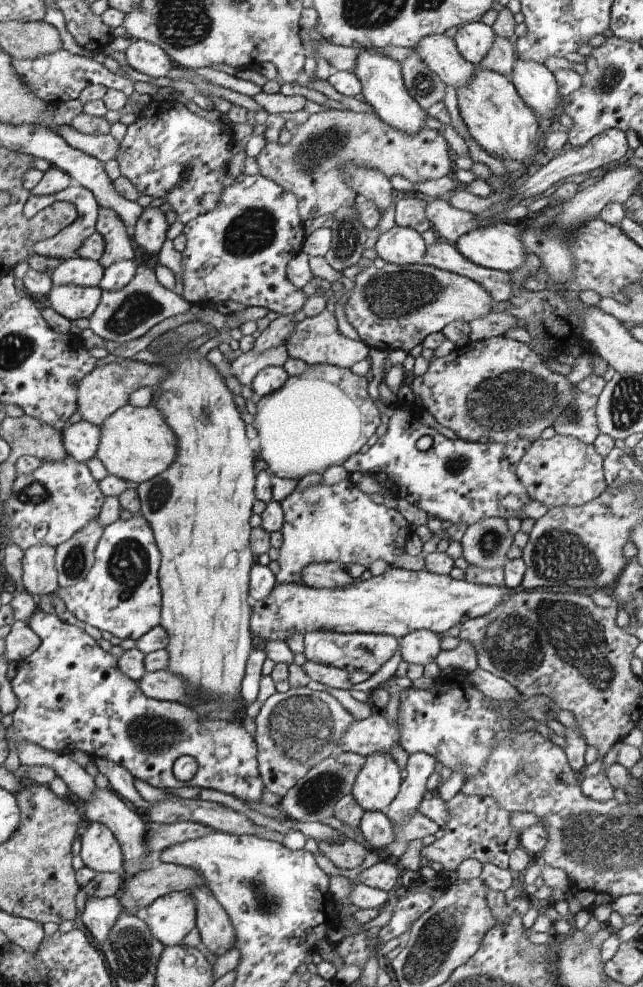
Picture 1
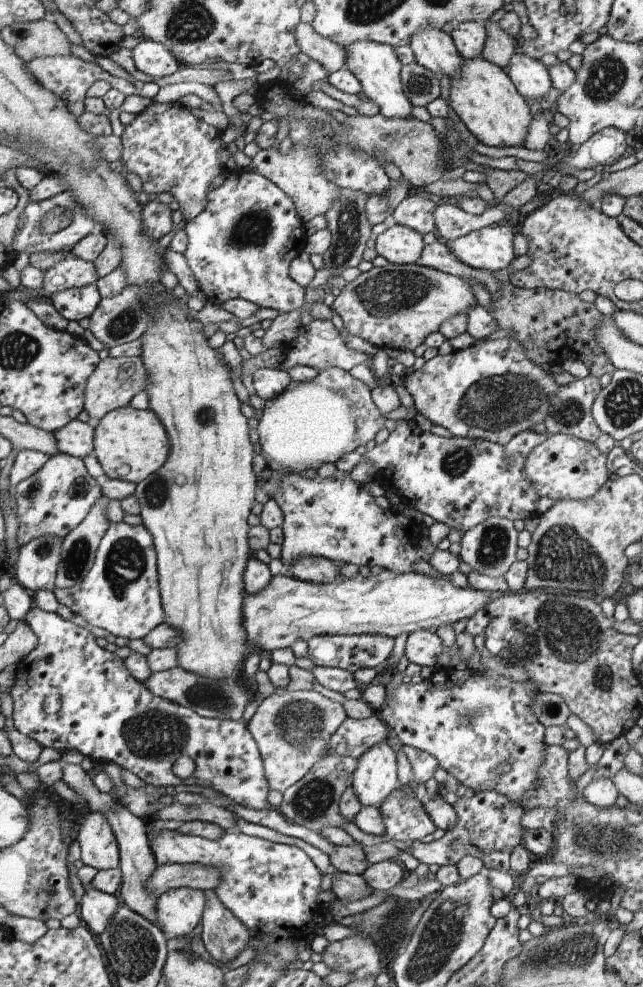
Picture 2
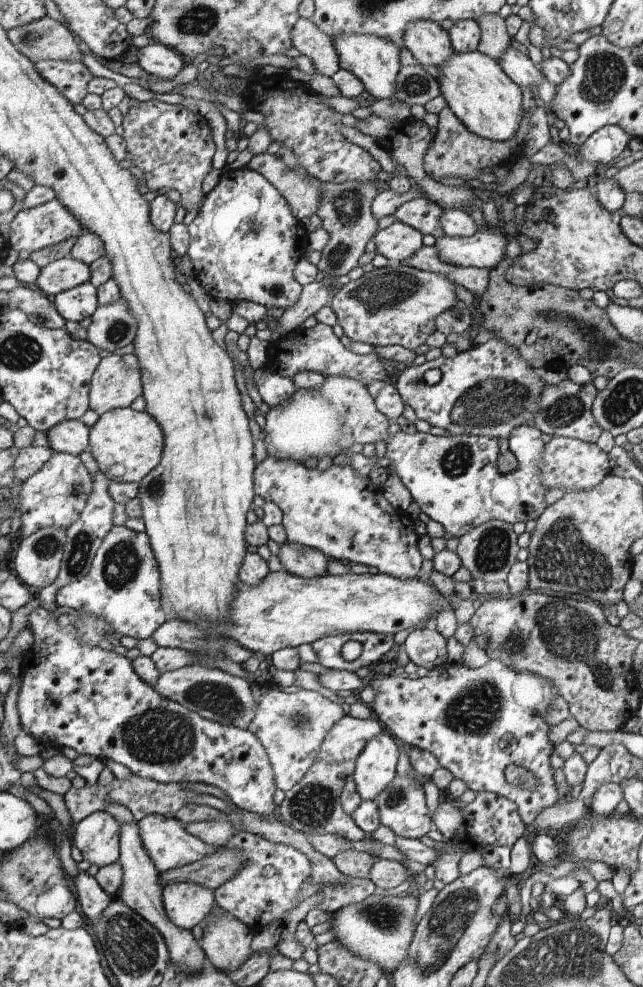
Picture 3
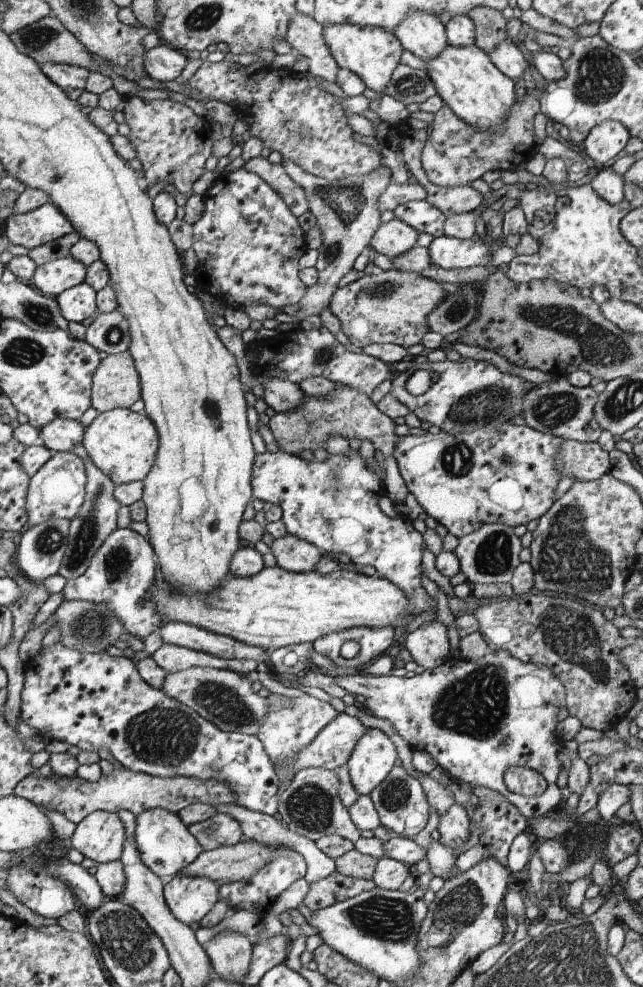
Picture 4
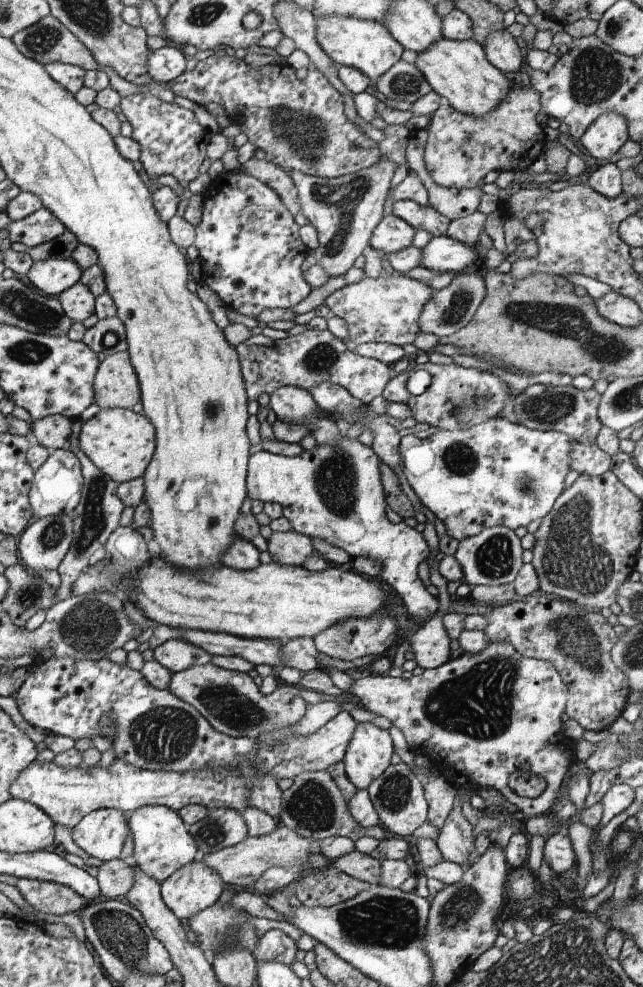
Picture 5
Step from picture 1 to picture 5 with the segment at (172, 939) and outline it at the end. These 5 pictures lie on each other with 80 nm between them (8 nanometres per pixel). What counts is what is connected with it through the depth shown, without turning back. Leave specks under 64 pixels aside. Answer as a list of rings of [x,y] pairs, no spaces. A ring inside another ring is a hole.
[[[200,858],[185,863],[174,874],[160,885],[161,897],[166,906],[181,920],[190,920],[198,912],[211,907],[220,898],[224,884],[221,876],[208,865],[205,865]]]

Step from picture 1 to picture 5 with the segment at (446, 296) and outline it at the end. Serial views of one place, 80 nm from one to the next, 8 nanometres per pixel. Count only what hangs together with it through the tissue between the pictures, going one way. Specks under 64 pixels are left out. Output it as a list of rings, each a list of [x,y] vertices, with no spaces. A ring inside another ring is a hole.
[[[394,272],[392,276],[379,276],[376,278],[364,277],[361,281],[347,284],[325,298],[322,311],[332,310],[335,316],[346,321],[349,328],[349,338],[354,344],[364,343],[392,343],[398,346],[412,344],[416,335],[421,332],[418,319],[422,309],[433,290],[426,283],[407,278],[402,273]]]

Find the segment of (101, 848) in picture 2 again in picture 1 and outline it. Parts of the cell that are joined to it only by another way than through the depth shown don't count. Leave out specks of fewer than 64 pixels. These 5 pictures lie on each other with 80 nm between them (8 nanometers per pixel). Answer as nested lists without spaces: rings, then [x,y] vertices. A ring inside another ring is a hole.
[[[92,821],[86,832],[79,836],[81,858],[85,864],[98,873],[121,873],[123,854],[117,837],[105,824]]]

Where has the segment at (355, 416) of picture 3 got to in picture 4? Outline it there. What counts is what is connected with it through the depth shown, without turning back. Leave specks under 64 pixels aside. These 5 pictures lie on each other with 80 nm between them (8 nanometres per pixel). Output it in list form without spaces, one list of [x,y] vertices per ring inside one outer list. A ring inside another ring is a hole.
[[[338,384],[334,399],[323,401],[307,396],[299,409],[275,413],[269,420],[269,428],[279,448],[288,454],[298,456],[303,450],[325,448],[326,436],[340,435],[348,440],[354,436],[361,440],[370,439],[375,450],[380,450],[387,458],[393,456],[395,446],[401,439],[394,433],[394,427],[394,421],[380,412],[367,394]]]

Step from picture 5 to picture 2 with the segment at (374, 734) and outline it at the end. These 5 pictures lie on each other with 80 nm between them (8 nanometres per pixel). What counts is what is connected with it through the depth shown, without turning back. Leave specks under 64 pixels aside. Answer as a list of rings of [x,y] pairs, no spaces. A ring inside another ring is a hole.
[[[384,739],[357,759],[352,788],[364,806],[383,804],[383,800],[400,786],[396,754]]]

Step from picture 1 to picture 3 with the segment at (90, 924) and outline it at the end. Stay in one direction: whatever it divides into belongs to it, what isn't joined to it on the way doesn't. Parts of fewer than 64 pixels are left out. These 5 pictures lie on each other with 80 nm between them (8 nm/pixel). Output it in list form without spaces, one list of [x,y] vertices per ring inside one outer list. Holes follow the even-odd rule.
[[[81,871],[76,874],[72,881],[75,884],[75,887],[78,891],[78,900],[81,901],[79,904],[80,914],[84,917],[87,924],[94,924],[97,921],[98,917],[101,917],[102,912],[105,911],[105,908],[109,906],[110,903],[113,902],[114,898],[112,898],[109,894],[106,894],[98,884],[98,881],[95,877],[88,875],[86,871]]]

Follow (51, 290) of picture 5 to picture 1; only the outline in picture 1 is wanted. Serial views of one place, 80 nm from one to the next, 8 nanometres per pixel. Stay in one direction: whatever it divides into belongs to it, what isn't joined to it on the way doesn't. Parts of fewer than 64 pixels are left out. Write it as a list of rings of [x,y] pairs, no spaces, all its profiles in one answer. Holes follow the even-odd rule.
[[[72,256],[63,260],[50,276],[54,287],[64,285],[98,287],[104,274],[105,269],[98,261]]]

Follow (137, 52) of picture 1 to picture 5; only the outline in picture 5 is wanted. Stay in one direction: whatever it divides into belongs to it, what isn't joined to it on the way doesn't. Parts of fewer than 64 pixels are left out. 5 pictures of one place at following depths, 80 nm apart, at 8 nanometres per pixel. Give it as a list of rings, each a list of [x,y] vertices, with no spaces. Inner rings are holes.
[[[167,45],[150,54],[148,67],[154,80],[170,84],[186,70],[186,58],[181,48]]]

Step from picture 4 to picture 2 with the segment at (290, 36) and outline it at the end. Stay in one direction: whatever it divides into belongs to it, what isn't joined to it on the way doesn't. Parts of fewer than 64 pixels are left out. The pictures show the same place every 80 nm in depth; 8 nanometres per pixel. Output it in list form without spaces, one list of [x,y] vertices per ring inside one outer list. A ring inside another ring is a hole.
[[[311,23],[298,24],[295,32],[298,46],[312,60],[320,62],[327,74],[345,66],[346,50],[334,41],[320,36]]]

